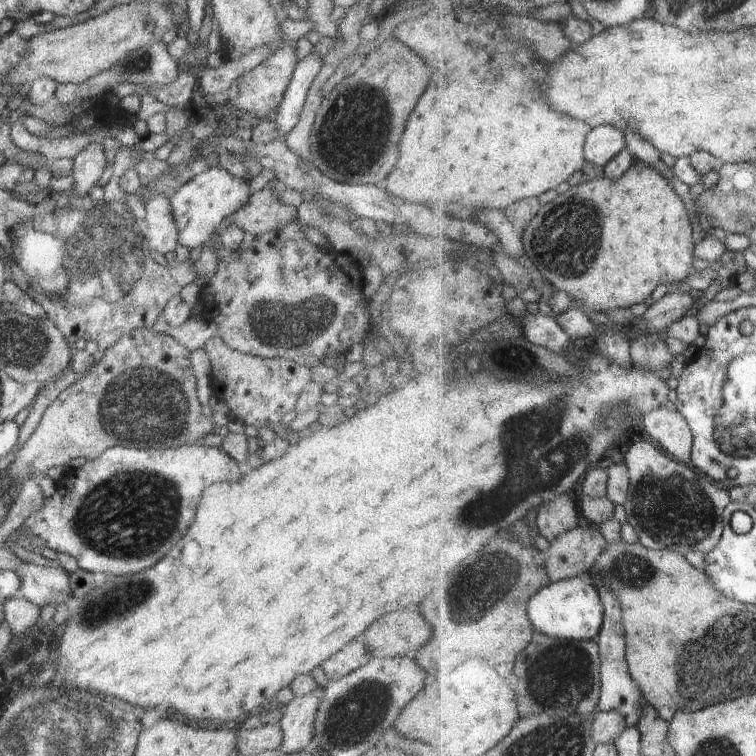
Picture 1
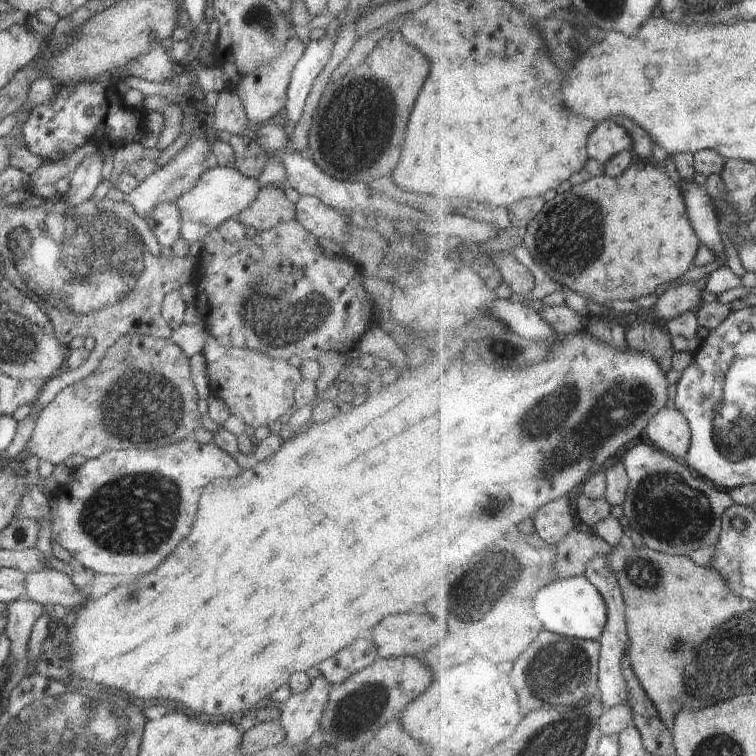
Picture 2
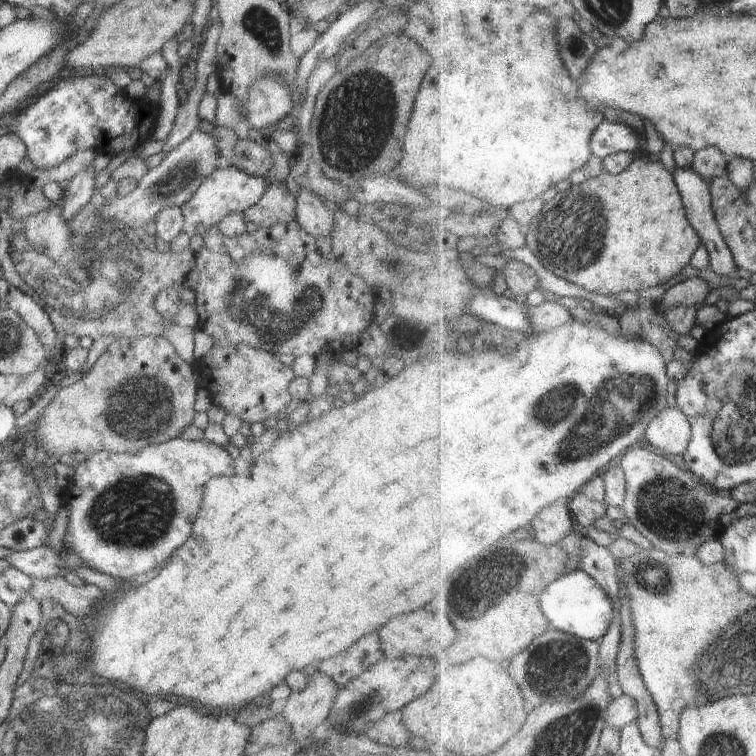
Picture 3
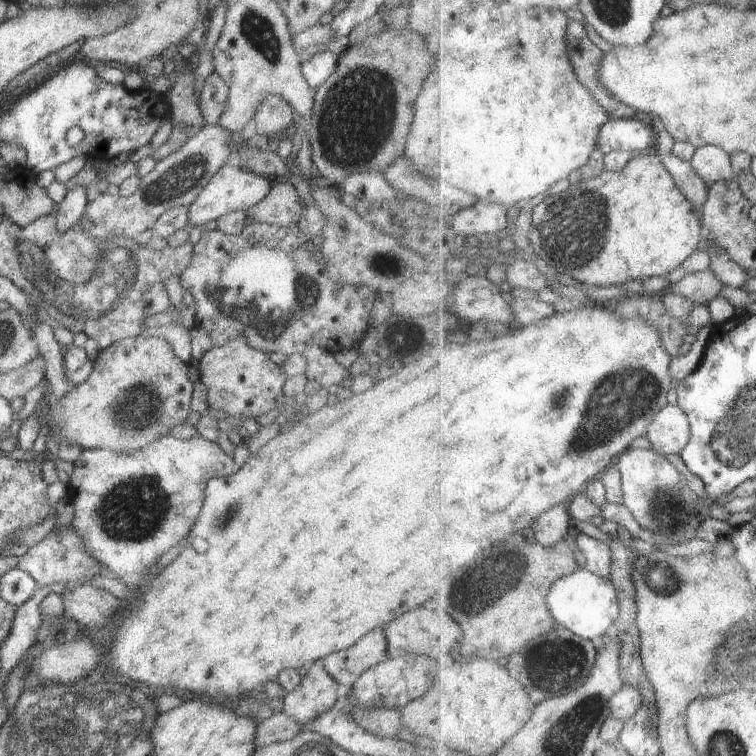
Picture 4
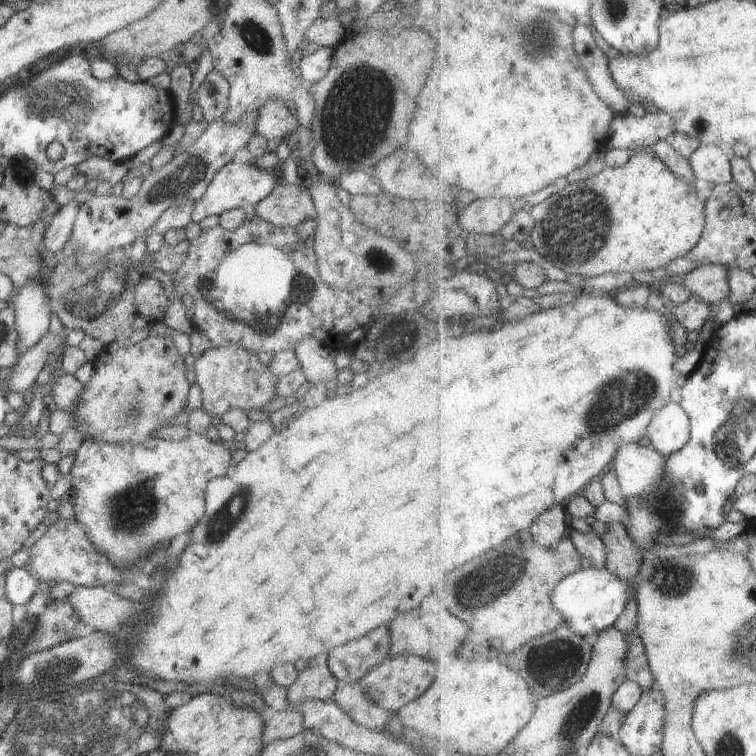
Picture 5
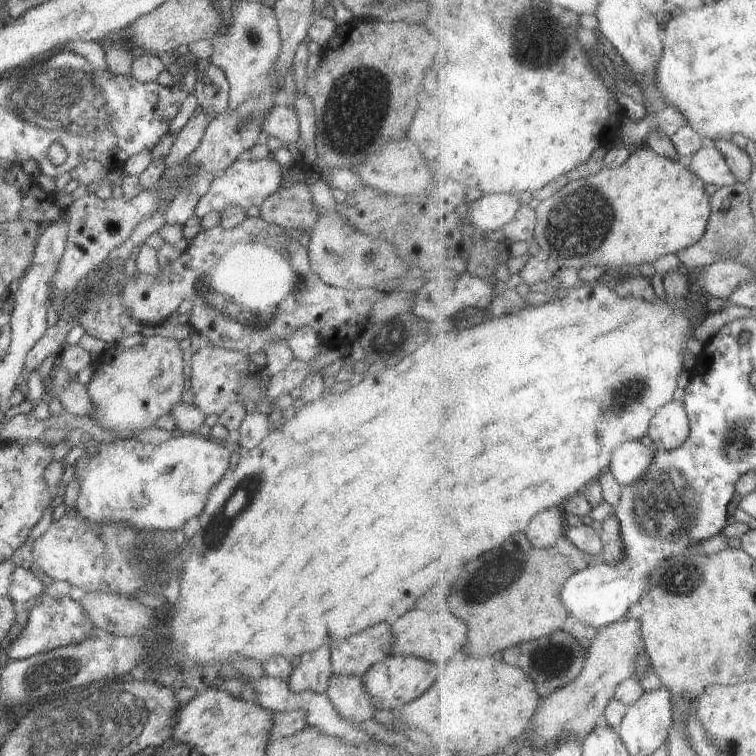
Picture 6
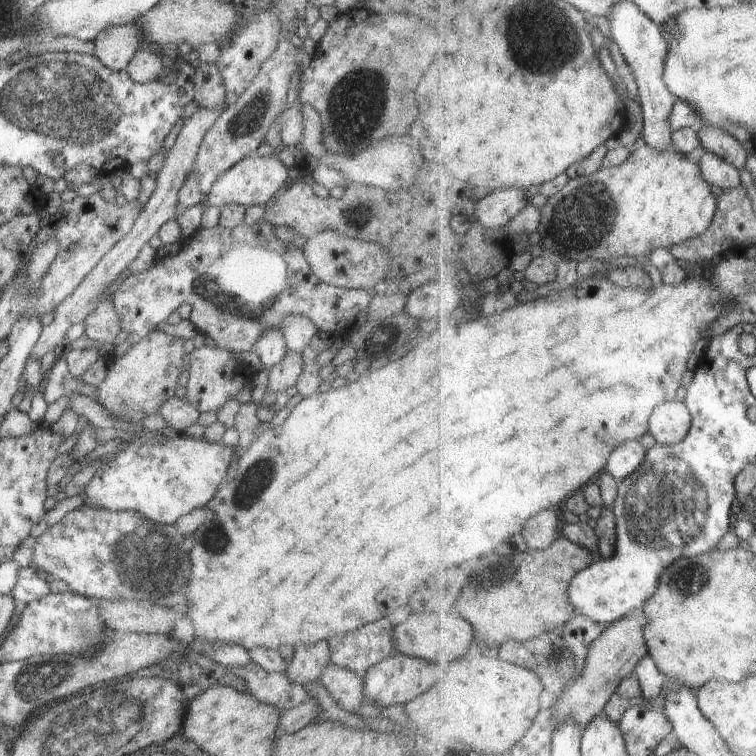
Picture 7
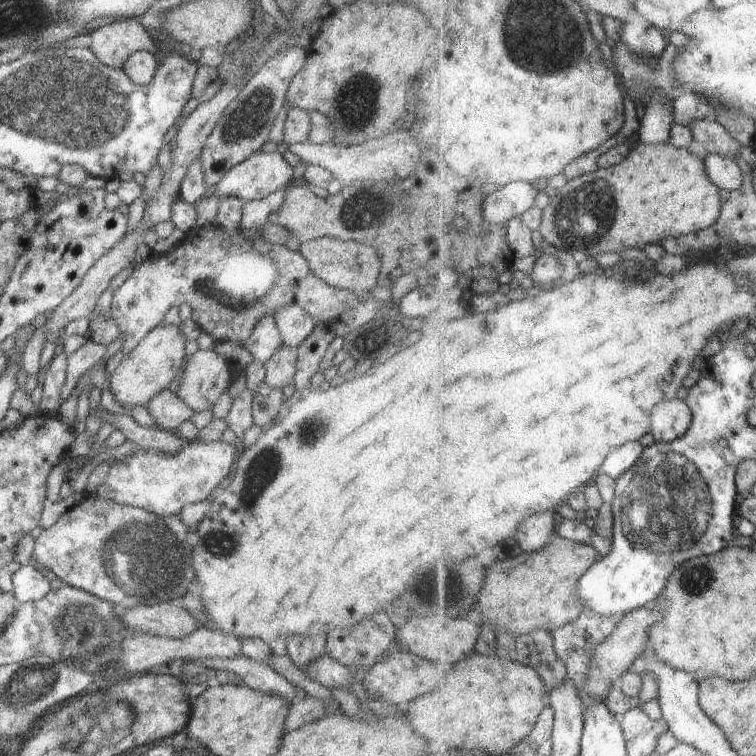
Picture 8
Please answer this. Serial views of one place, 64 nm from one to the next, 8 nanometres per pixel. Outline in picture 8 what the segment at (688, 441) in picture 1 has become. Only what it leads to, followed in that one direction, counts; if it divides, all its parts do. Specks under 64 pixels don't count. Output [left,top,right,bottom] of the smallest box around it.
[654,400,693,442]

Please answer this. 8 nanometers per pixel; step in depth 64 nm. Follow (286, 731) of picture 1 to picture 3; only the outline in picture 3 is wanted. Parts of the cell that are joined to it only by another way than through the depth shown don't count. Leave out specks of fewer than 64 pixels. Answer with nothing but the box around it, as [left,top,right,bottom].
[281,671,340,740]

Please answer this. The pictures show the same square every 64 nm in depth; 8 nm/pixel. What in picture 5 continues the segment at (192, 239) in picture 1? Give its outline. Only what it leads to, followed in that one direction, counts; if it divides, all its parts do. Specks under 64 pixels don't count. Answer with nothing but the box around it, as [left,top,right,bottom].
[191,162,281,222]

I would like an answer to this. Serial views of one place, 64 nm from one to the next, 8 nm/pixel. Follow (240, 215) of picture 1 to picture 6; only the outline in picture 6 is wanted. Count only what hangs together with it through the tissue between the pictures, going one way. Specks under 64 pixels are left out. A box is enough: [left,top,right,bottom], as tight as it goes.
[260,183,320,234]

